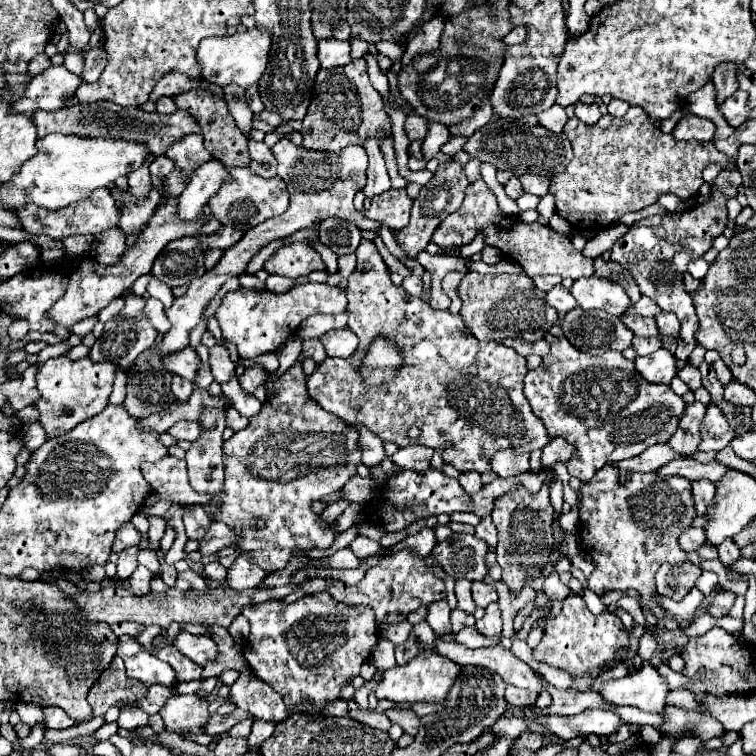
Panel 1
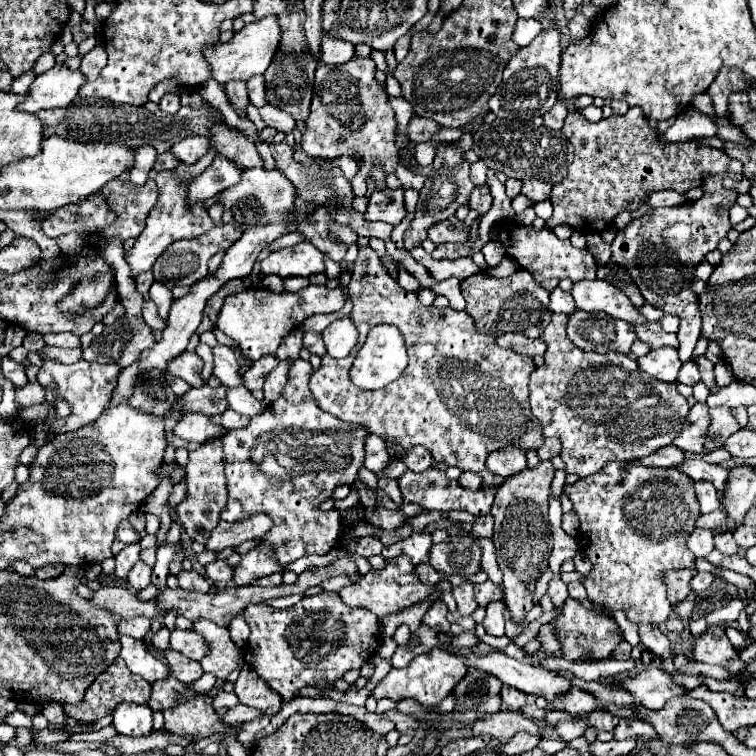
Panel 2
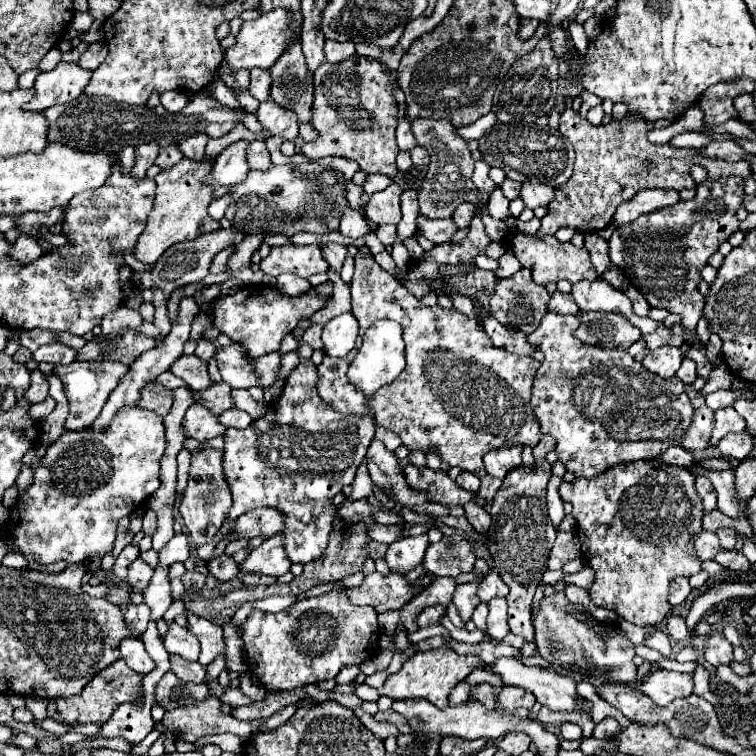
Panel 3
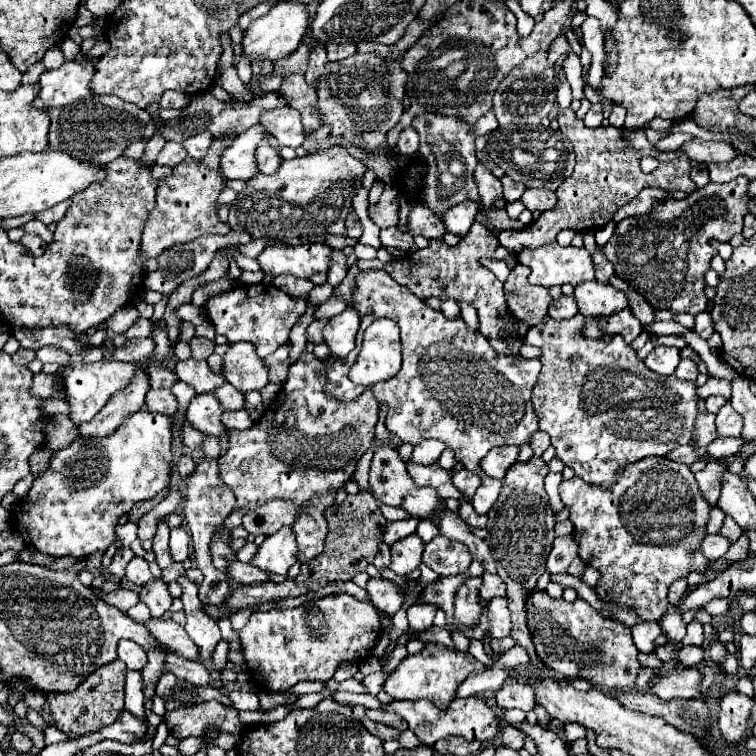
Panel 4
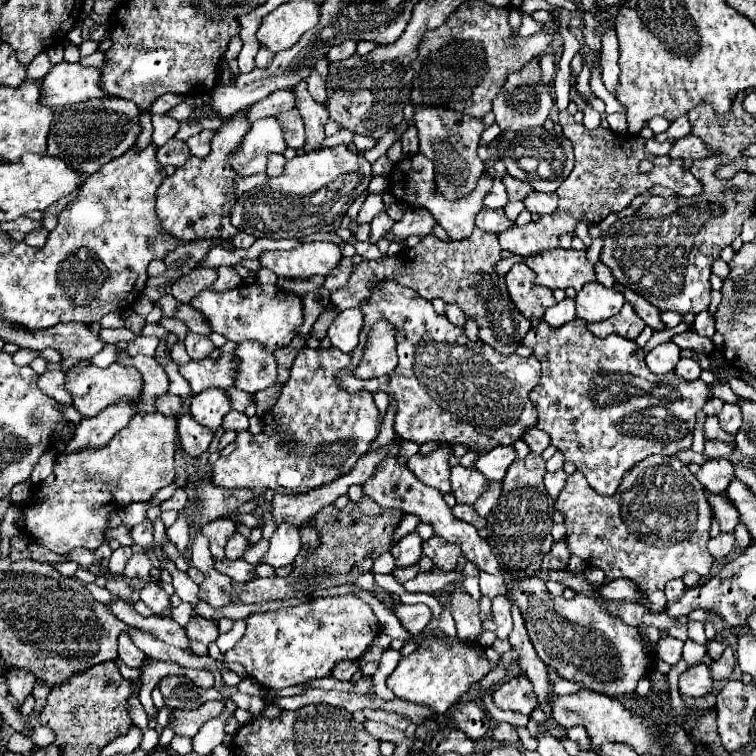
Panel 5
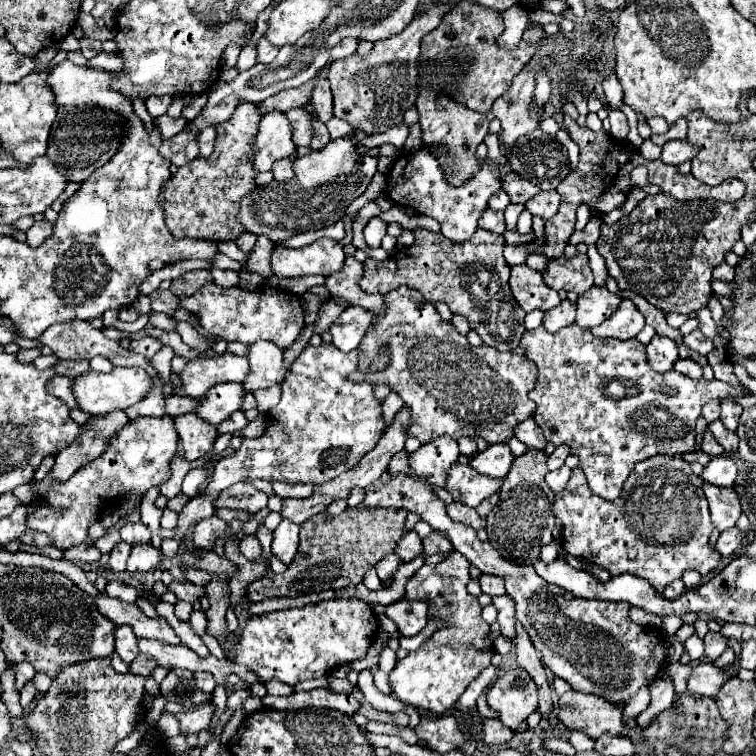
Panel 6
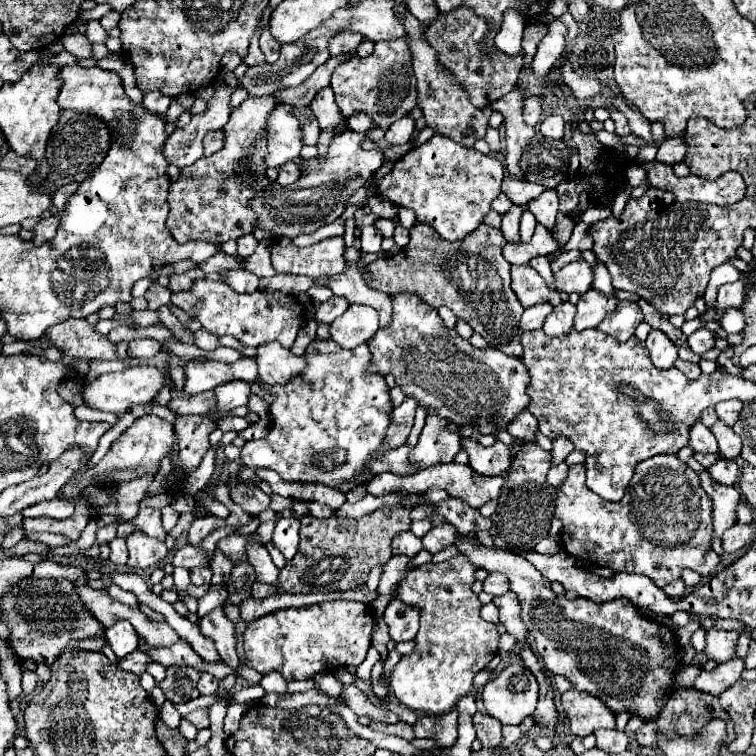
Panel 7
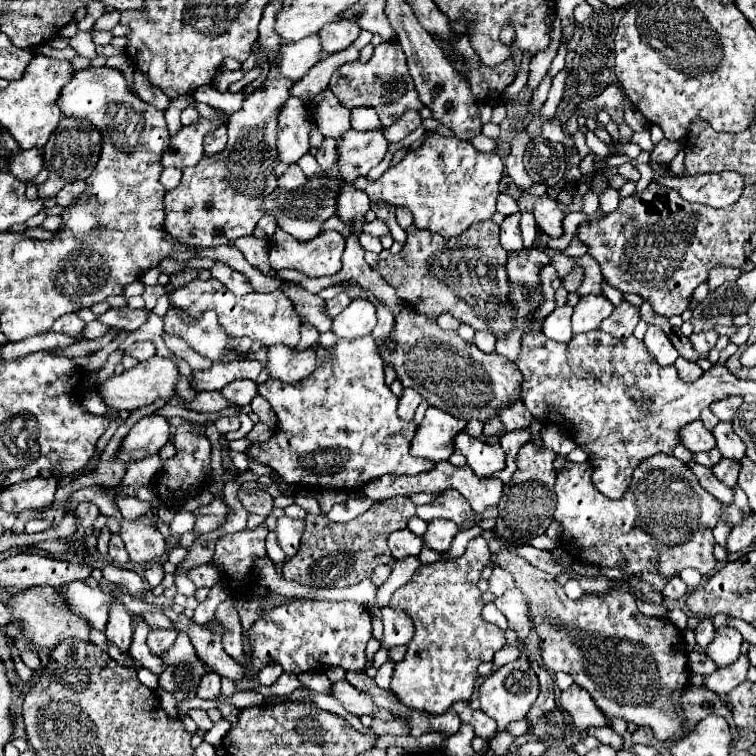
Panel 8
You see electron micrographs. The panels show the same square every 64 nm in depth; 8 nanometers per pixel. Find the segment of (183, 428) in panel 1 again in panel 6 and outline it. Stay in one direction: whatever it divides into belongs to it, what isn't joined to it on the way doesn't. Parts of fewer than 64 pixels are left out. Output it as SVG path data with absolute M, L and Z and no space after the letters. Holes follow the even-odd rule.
M218 384L216 388L212 388L202 396L196 414L204 422L218 426L232 412L240 410L242 398L244 398L244 388L240 388L240 384Z

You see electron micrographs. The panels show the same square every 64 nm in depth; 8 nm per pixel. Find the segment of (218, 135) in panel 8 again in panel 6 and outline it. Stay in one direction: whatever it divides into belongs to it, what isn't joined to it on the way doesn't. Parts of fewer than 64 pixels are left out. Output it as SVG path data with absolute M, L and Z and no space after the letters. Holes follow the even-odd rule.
M204 128L204 130L196 136L196 142L198 142L198 154L200 154L202 158L206 158L206 156L212 154L214 140L216 140L216 128Z

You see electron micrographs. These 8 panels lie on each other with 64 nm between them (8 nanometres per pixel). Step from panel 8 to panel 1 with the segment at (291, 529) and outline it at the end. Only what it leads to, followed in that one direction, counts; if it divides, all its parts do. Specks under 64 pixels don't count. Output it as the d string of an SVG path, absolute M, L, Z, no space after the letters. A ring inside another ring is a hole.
M238 556L236 562L228 568L226 582L232 590L246 590L246 588L258 588L266 576L268 574L260 572L260 568L248 564L244 556Z

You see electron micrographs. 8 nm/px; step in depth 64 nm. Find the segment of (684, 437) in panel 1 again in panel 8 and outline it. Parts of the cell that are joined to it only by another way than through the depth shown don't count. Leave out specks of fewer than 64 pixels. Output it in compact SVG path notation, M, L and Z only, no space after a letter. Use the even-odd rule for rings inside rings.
M718 422L716 428L712 430L712 434L714 434L714 438L718 442L718 450L724 458L732 458L732 460L744 458L744 442L734 434L730 422Z

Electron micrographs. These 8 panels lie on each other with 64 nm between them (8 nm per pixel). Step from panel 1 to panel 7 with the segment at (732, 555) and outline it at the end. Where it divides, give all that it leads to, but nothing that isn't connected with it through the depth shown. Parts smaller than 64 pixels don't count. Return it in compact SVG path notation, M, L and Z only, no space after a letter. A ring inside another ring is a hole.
M704 470L700 474L702 488L712 500L712 520L714 520L714 532L722 536L728 528L736 524L736 508L740 502L740 492L734 486L724 488L722 484L716 484L708 472Z

